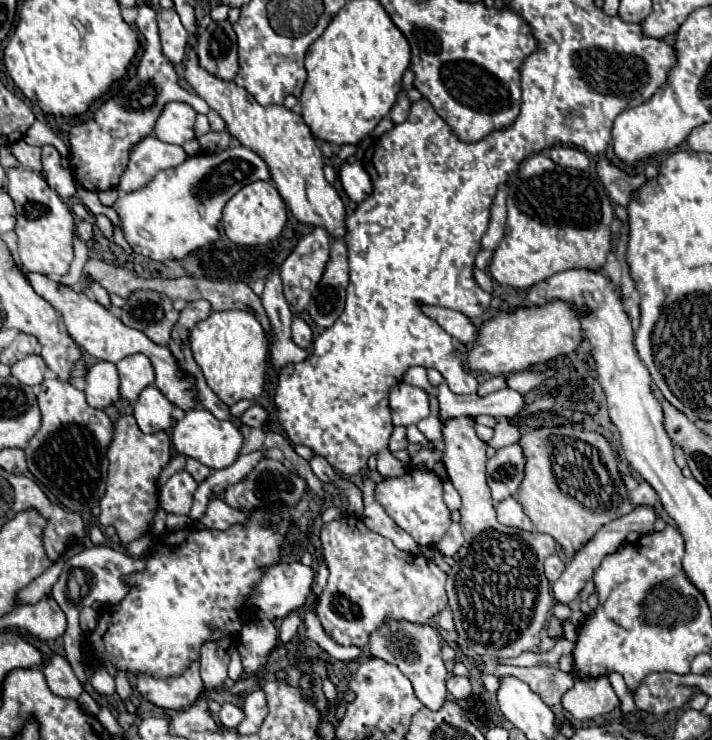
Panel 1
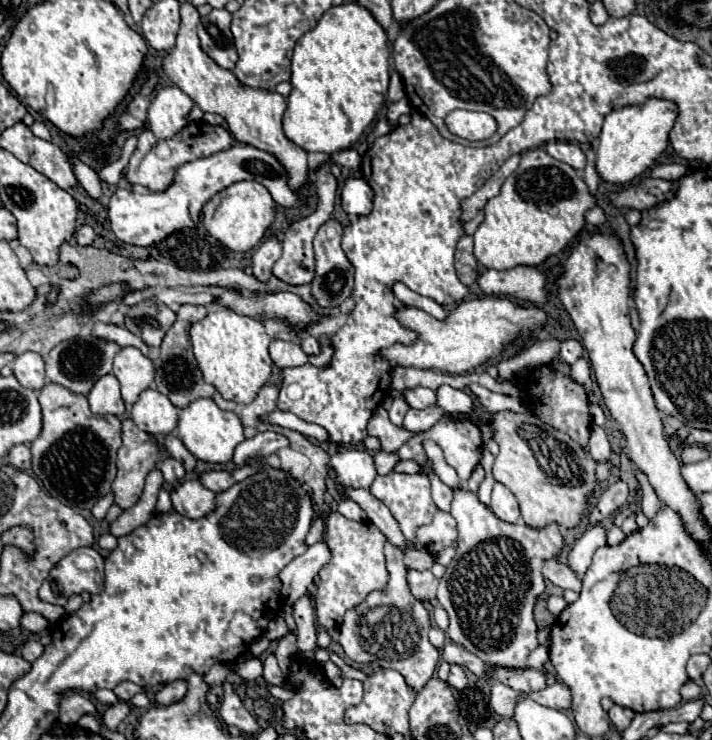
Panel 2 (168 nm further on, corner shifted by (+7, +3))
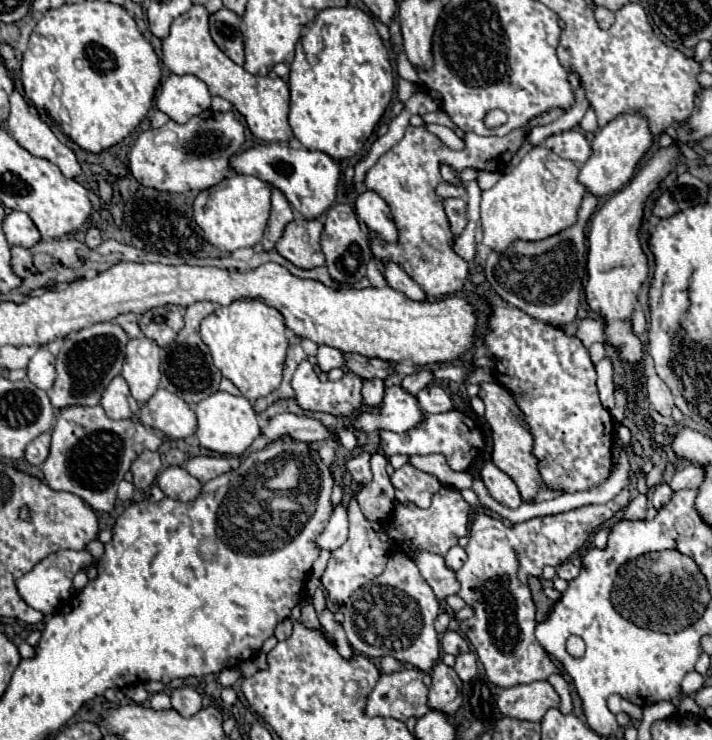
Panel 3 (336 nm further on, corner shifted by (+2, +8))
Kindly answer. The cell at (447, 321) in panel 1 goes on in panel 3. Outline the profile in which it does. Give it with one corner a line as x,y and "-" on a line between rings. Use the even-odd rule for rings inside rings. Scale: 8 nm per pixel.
386,264
384,266
384,278
390,288
406,294
412,300
426,300
426,292
398,266
398,264

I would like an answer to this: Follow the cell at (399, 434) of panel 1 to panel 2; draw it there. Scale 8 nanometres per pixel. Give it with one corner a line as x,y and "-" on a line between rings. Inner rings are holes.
397,397
397,399
393,401
391,409
389,409
389,419
391,419
391,423
395,423
395,425
401,427
403,417
405,417
407,411
409,411
409,405
405,403
405,399
403,399
403,397

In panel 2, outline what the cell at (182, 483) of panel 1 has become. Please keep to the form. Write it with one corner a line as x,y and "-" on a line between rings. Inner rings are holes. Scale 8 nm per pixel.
167,457
167,459
161,463
161,473
163,473
165,481
171,483
171,485
177,485
177,483
183,481
183,477
185,477
183,465
181,465
177,459
173,459
173,457

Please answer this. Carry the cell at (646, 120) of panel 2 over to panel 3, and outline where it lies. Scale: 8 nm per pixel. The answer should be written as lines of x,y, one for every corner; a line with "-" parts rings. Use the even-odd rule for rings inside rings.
626,112
626,114
620,114
616,116
612,122
608,122
604,128
600,128
596,134
594,134
594,142
592,142
592,156
590,160
580,168
580,174
578,174
578,180
596,196
606,196
606,194
614,194
618,192
620,188
624,188
640,160
644,158
644,154
650,150
654,142
654,136
650,132
650,126
648,126
648,118
638,114
638,112

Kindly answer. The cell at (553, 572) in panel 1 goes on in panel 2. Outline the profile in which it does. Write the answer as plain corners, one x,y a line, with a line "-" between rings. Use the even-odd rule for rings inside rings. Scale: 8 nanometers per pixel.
551,559
545,563
543,567
543,575
557,587
561,589
573,589
573,591
581,591
581,579
565,565
565,563
559,563
557,559

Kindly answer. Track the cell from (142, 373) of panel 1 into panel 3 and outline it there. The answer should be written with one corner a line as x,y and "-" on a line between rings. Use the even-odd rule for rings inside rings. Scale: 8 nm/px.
140,336
128,340
122,376
130,386
130,394
138,404
144,404
160,382
160,348
154,340

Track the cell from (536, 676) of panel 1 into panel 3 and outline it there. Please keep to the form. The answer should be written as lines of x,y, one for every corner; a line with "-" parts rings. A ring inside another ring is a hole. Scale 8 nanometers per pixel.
446,632
442,636
442,650
446,654
466,654
468,652
468,642
458,634
458,632

